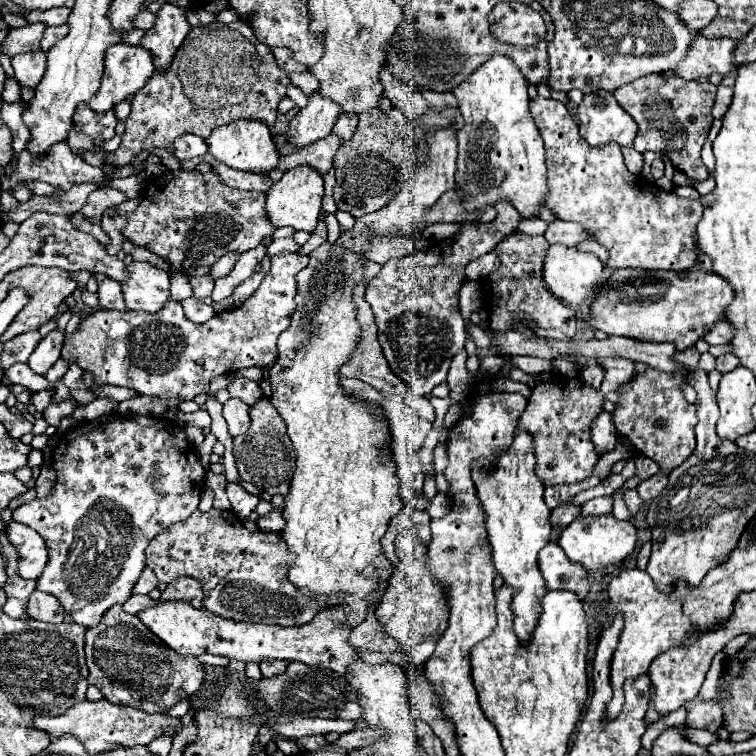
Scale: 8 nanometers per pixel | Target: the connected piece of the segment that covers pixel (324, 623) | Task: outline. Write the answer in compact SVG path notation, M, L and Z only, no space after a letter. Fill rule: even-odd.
M172 600L158 602L152 608L138 612L142 624L156 634L168 648L178 654L216 654L226 656L230 660L242 662L262 662L262 660L288 660L288 662L304 662L310 666L318 666L324 670L332 670L340 676L346 676L348 666L356 660L356 648L348 644L350 632L342 632L342 628L334 628L334 616L330 612L318 612L308 624L294 628L278 628L264 626L252 622L236 622L220 618L206 608L194 608L188 602Z

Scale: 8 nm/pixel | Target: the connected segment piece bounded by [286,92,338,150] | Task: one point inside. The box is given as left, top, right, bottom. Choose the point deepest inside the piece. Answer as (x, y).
(315, 122)

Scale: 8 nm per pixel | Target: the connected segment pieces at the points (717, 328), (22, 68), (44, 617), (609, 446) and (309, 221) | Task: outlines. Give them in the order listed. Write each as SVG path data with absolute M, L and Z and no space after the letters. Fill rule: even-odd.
M718 320L718 322L708 330L708 334L704 336L704 340L706 340L710 346L714 346L714 344L728 344L732 334L734 334L734 328L730 328L730 324L726 324L724 320Z
M38 50L18 54L12 58L12 68L16 72L16 80L34 90L46 72L46 52Z
M32 592L26 604L26 614L40 622L64 622L64 608L54 600L54 596L46 596L44 592Z
M602 410L590 426L590 436L592 436L592 444L598 456L614 450L618 434L614 432L614 424L610 424L610 412Z
M294 168L286 172L272 188L266 192L266 214L274 228L290 226L294 230L314 232L318 224L318 214L322 210L322 196L324 196L324 180L314 172L314 168Z

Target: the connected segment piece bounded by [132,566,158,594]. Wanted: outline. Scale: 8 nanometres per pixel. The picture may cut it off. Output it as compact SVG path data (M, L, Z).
M146 566L146 568L142 570L142 574L140 574L138 582L134 584L132 592L134 592L134 594L148 594L152 588L156 588L156 584L158 584L158 580L156 580L154 572Z

